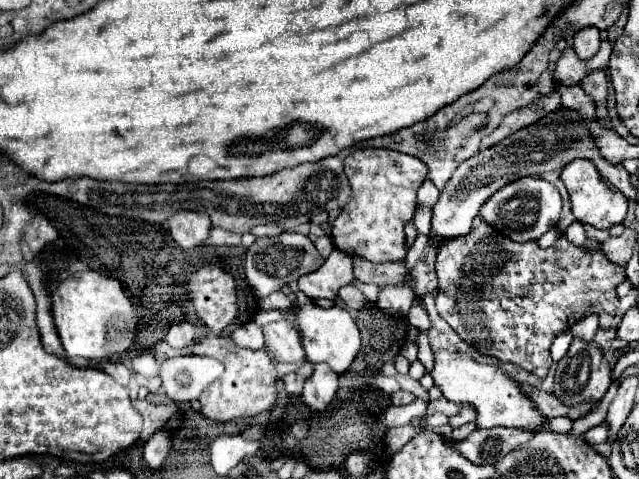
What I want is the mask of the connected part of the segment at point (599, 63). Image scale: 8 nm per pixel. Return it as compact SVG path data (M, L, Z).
M606 40L602 41L597 54L593 58L583 61L577 58L577 54L571 46L567 46L565 52L561 54L561 58L557 60L557 68L554 72L555 81L563 86L579 84L587 74L608 65L612 49L613 44Z

